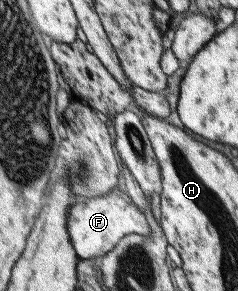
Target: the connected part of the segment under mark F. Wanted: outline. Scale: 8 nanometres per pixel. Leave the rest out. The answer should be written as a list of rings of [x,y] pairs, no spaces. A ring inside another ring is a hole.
[[[122,186],[115,187],[106,196],[76,203],[71,208],[68,229],[71,234],[72,245],[82,260],[104,257],[111,253],[127,235],[150,235],[152,233],[147,216],[132,203],[130,195]]]

